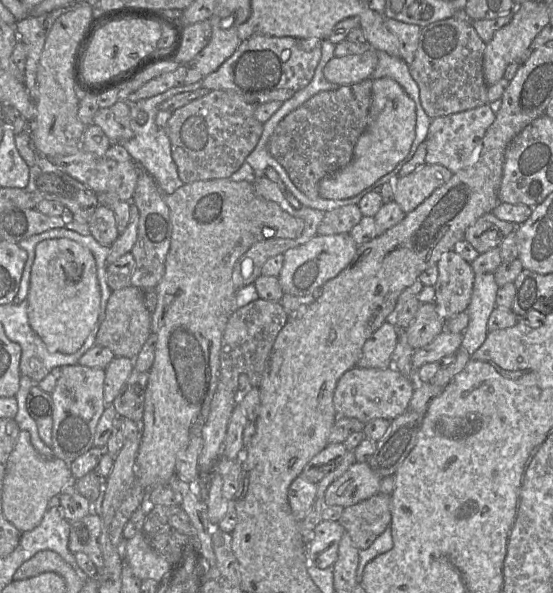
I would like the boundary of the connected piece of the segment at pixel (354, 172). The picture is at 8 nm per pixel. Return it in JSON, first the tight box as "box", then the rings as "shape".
{"box":[320,77,416,199],"shape":[[[389,77],[373,80],[367,129],[356,143],[351,162],[320,181],[320,197],[325,199],[354,197],[395,169],[411,150],[416,135],[416,121],[415,102],[397,81]]]}

